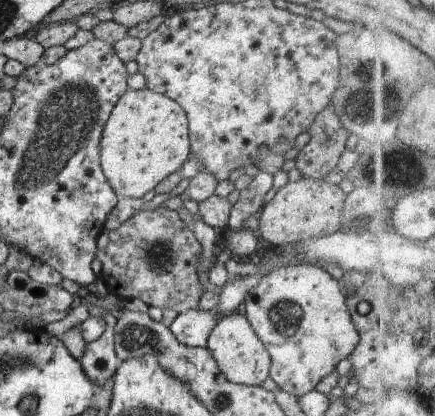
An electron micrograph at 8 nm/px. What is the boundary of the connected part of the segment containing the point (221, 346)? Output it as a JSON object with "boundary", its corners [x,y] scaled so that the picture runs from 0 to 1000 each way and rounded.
{"boundary":[[[554,748],[503,767],[497,786],[483,798],[476,837],[492,856],[506,897],[515,897],[515,906],[533,921],[598,928],[618,904],[625,873],[621,851]]]}

